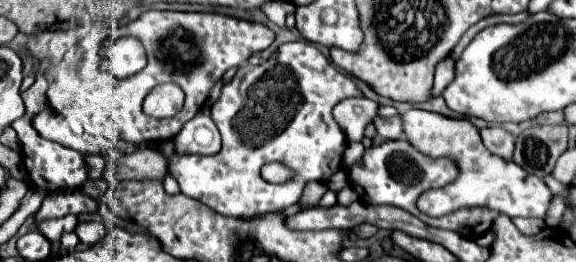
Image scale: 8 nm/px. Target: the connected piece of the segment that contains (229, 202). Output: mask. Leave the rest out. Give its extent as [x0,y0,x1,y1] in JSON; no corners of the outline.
[168,42,361,218]

